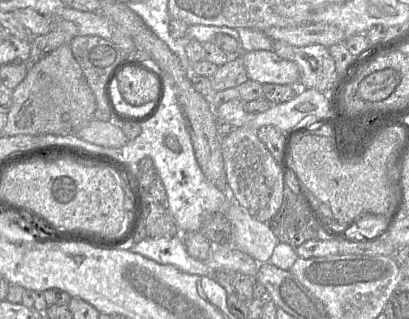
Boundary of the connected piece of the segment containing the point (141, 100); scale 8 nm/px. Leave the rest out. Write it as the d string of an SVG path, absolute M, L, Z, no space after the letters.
M127 65L117 75L119 89L125 101L133 106L152 102L153 109L160 101L162 87L157 78L144 68Z

